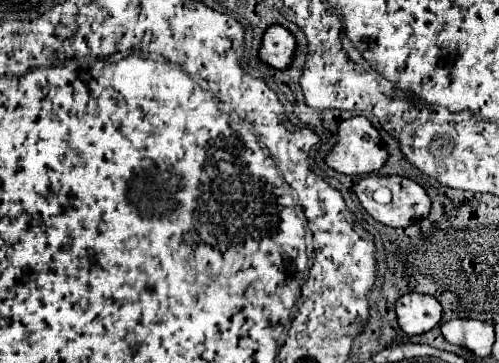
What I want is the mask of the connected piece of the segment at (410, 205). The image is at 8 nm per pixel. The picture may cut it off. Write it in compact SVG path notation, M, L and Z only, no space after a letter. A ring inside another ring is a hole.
M365 176L357 182L355 186L355 194L361 202L361 206L367 210L367 214L371 218L375 218L377 222L385 224L385 226L391 226L391 228L405 228L417 220L423 220L429 216L429 210L431 210L431 200L427 198L427 192L425 188L421 188L417 182L413 180L407 180L403 176ZM379 186L387 186L393 194L393 200L389 204L377 204L373 200L373 192L379 188Z

